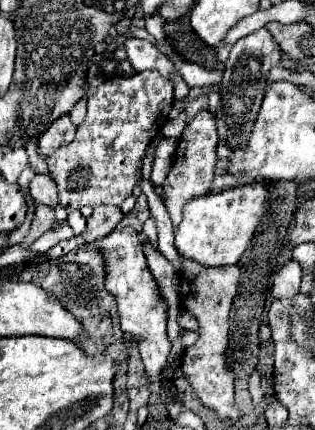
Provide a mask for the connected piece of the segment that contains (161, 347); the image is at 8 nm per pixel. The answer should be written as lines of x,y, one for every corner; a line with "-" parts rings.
125,226
121,230
115,230
113,234
97,240
95,246
103,248
103,258
107,264
105,286
117,300
121,328
125,330
125,334
131,334
137,340
147,376
151,378
151,390
155,394
161,394
161,388
163,388
161,372
163,372
163,366
165,366
169,350
171,350
171,342
165,332
167,304
159,296
159,286
147,268
147,260
143,254
143,244
139,240
139,234
131,226

